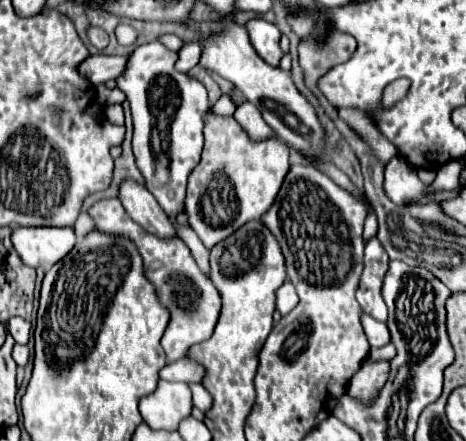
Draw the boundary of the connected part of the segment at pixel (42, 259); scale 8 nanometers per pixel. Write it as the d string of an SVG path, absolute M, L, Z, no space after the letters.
M19 227L13 231L13 245L29 267L51 269L75 245L73 227Z

